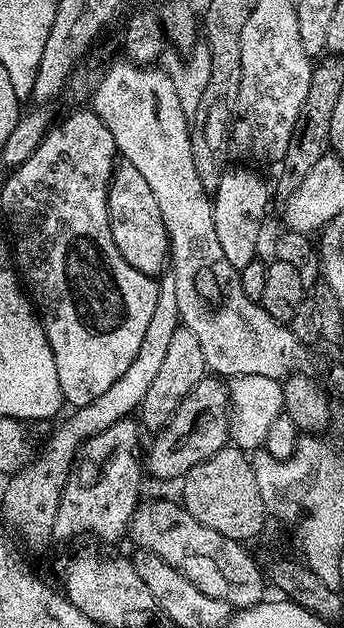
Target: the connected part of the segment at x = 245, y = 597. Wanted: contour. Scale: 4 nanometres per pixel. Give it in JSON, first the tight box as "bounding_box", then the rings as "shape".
{"bounding_box":[131,498,267,607],"shape":[[[157,498],[154,502],[142,501],[133,512],[131,538],[132,534],[140,549],[155,552],[167,560],[171,568],[185,574],[187,580],[207,592],[207,596],[224,598],[230,607],[253,606],[266,597],[267,582],[258,559],[252,553],[249,555],[242,543],[195,520],[180,501],[168,502],[165,498]]]}

